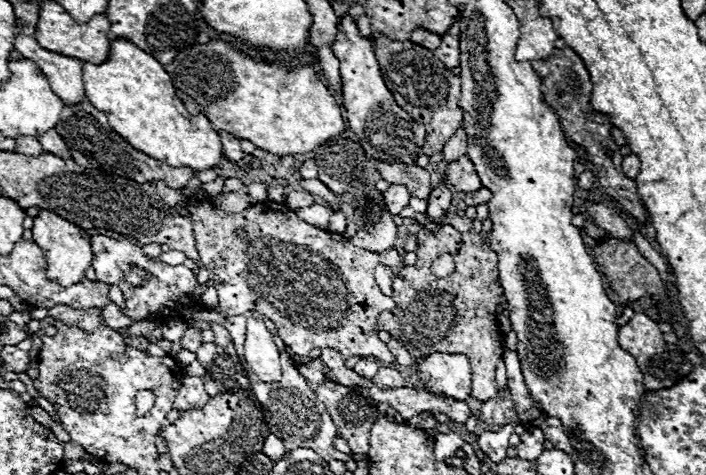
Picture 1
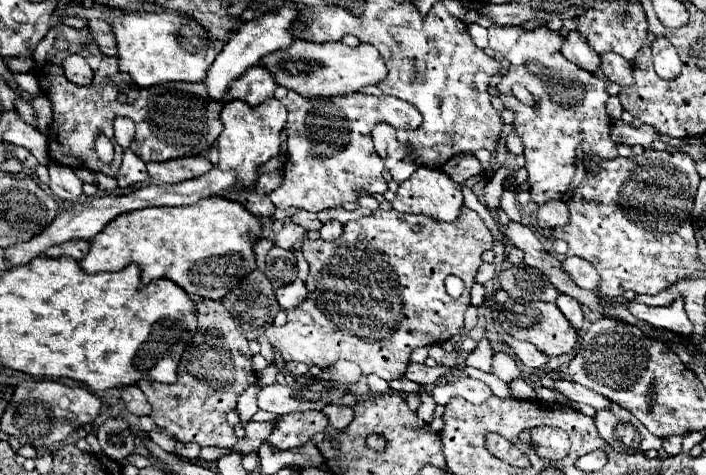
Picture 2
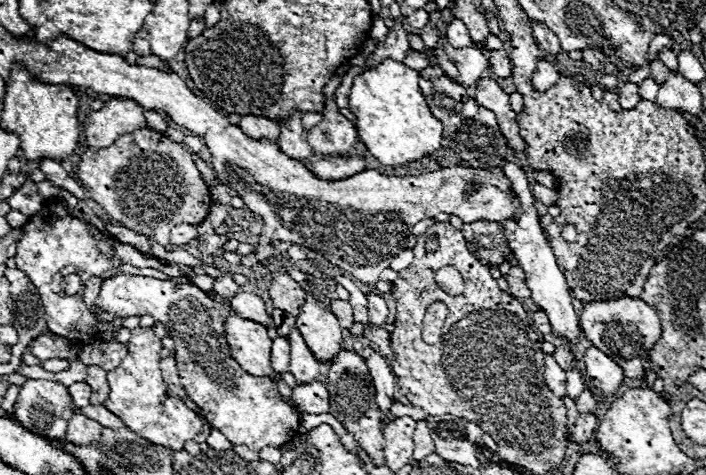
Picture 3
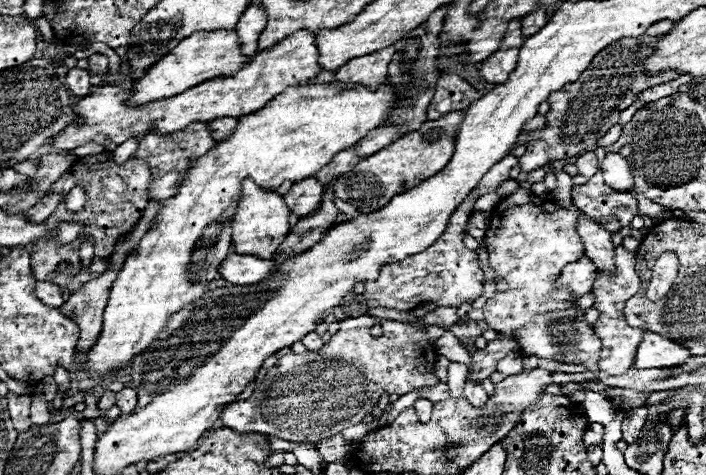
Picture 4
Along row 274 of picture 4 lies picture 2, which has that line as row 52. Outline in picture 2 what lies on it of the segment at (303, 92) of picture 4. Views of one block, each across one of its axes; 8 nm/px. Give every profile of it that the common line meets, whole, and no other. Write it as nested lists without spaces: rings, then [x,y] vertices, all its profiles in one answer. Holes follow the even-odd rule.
[[[128,12],[112,20],[112,32],[118,46],[118,70],[126,72],[142,88],[162,82],[204,80],[216,58],[208,30],[180,12]]]

